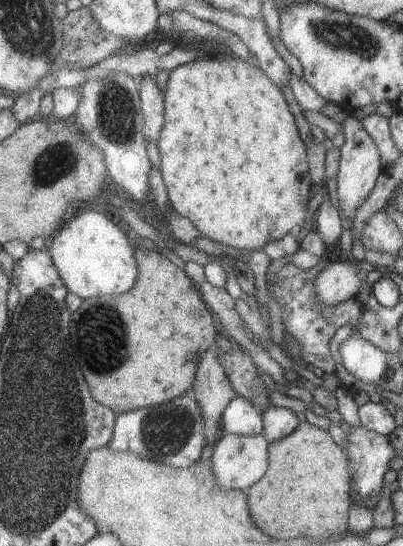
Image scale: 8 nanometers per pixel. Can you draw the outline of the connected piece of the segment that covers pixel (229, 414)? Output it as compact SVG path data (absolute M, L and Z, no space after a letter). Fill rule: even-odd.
M234 397L222 411L221 434L252 436L262 434L262 429L262 414L244 397Z

